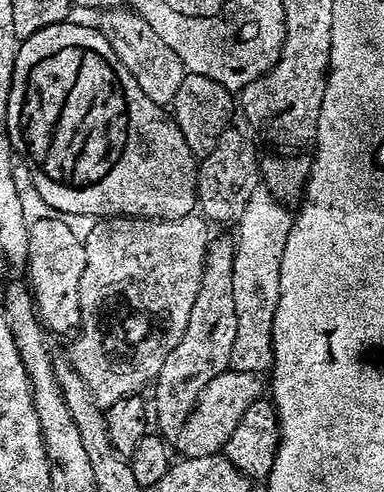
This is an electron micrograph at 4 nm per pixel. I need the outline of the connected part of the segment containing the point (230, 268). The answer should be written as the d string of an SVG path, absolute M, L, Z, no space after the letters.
M231 236L220 237L217 241L215 238L209 244L202 287L198 299L194 301L186 335L172 352L172 357L166 359L166 367L162 367L154 382L154 421L160 424L159 432L165 438L176 439L188 416L193 416L204 389L215 376L228 371L232 364L234 341L238 335L238 311L234 311L235 255L236 246Z

